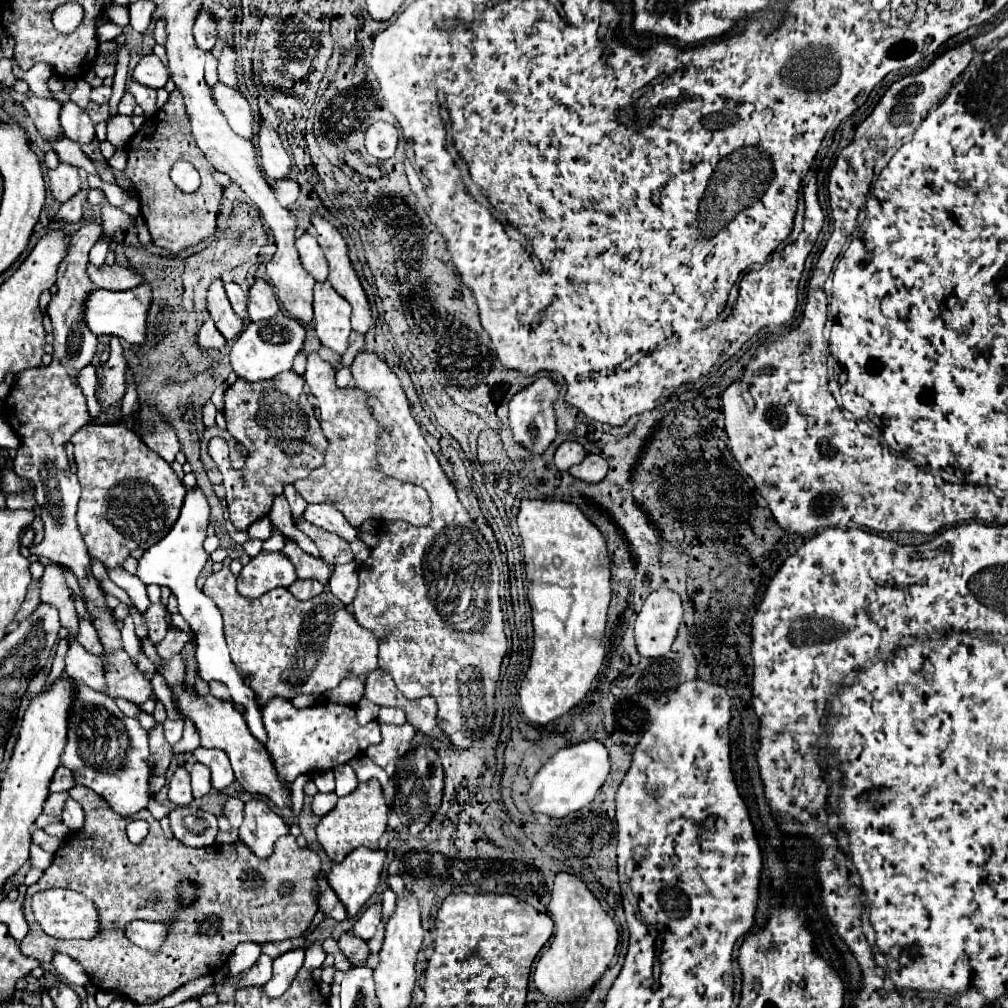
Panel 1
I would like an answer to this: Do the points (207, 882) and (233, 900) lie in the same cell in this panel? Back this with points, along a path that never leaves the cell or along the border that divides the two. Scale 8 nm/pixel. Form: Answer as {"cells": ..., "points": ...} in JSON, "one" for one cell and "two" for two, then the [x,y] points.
{"cells":"one","points":[[237,897]]}

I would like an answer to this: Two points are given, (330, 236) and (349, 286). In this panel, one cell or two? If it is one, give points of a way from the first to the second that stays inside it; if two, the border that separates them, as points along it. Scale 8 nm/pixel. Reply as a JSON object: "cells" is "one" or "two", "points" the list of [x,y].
{"cells":"one","points":[[342,260]]}

